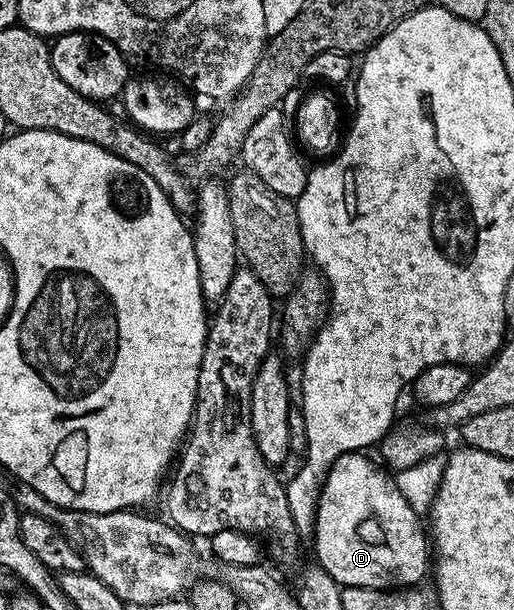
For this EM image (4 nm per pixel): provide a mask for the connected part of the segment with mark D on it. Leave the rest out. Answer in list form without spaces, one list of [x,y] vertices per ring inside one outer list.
[[[363,453],[342,455],[341,457],[337,457],[337,461],[333,461],[333,465],[327,471],[323,488],[319,494],[319,504],[317,505],[317,513],[315,514],[315,530],[313,532],[315,555],[319,558],[316,559],[318,566],[323,567],[325,573],[329,573],[329,577],[336,579],[343,587],[372,587],[374,591],[414,588],[416,585],[419,585],[419,582],[421,582],[426,575],[427,578],[429,575],[429,539],[425,534],[424,524],[423,527],[419,524],[420,516],[409,505],[409,501],[405,501],[405,497],[401,497],[394,478],[392,478],[378,462],[375,464],[373,460],[366,459],[367,457],[368,456]]]

